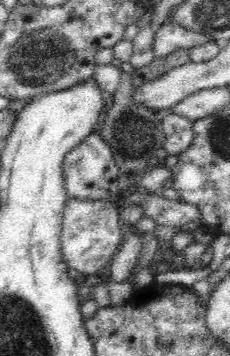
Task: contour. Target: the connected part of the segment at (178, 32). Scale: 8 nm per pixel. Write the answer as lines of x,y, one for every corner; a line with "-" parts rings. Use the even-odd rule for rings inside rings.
164,23
154,38
154,55
156,55
156,59
162,59
172,52
189,50
213,41
206,35
190,31
178,24

